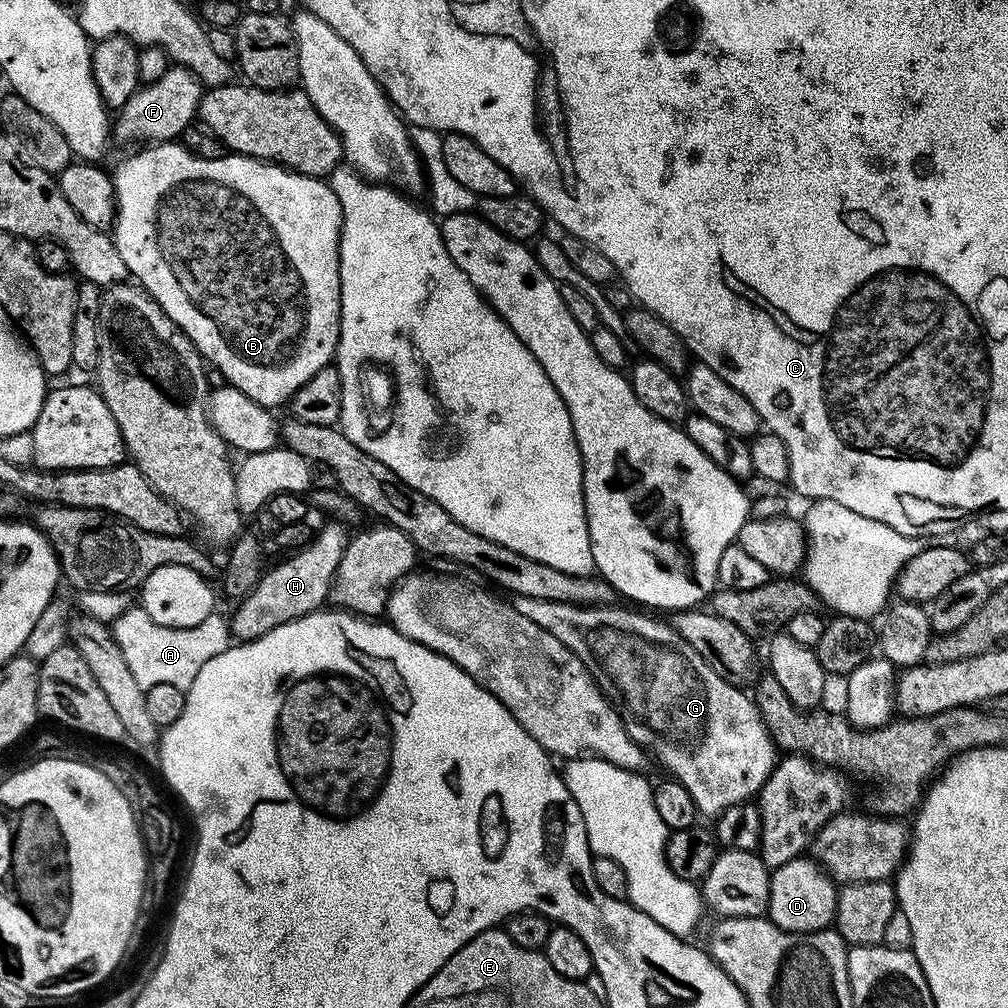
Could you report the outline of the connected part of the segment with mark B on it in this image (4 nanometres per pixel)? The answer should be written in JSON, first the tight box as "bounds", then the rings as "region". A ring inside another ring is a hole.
{"bounds":[111,142,342,410],"region":[[[161,142],[151,146],[141,147],[133,156],[128,156],[120,165],[117,166],[116,172],[111,173],[112,185],[116,187],[116,219],[114,221],[114,239],[116,241],[116,249],[118,254],[122,254],[122,262],[126,262],[129,277],[134,278],[135,283],[139,284],[148,295],[153,296],[158,302],[158,306],[168,317],[176,323],[178,327],[184,331],[190,338],[190,342],[200,352],[201,357],[209,365],[212,364],[225,376],[227,383],[231,387],[242,390],[242,394],[246,394],[246,398],[250,398],[254,402],[258,402],[269,410],[276,410],[279,404],[287,405],[291,401],[292,395],[301,388],[306,382],[310,382],[310,378],[314,378],[314,374],[318,374],[318,370],[329,367],[333,363],[336,347],[340,341],[340,231],[342,230],[342,206],[340,200],[334,194],[331,183],[325,182],[318,176],[303,176],[300,172],[293,172],[286,168],[281,168],[278,164],[273,164],[266,160],[255,160],[253,156],[237,156],[235,154],[225,154],[217,160],[207,160],[206,158],[198,158],[193,152],[188,151],[180,142]]]}

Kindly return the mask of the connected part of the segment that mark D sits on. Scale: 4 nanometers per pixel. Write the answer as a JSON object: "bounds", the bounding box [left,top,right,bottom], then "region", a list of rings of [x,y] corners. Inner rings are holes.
{"bounds":[767,858,837,932],"region":[[[811,858],[786,862],[771,873],[767,919],[787,932],[823,932],[836,918],[837,885]]]}

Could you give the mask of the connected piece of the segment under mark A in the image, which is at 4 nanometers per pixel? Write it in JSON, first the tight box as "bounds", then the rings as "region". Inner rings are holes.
{"bounds":[111,606,234,689],"region":[[[128,606],[121,616],[111,621],[112,636],[122,650],[122,658],[126,658],[126,666],[130,666],[130,674],[134,674],[134,682],[144,689],[159,686],[162,682],[169,686],[187,689],[198,678],[198,670],[210,662],[210,658],[218,658],[228,648],[233,647],[234,637],[227,615],[219,616],[219,611],[212,611],[198,626],[189,628],[171,628],[158,626],[139,606]]]}

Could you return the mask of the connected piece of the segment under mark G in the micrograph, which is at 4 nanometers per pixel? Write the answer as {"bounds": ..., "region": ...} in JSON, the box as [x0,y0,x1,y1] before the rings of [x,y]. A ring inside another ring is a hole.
{"bounds":[514,596,778,818],"region":[[[522,596],[515,597],[514,603],[518,614],[526,614],[534,626],[542,626],[542,630],[554,634],[562,646],[569,648],[586,665],[604,697],[619,714],[626,734],[630,734],[632,741],[639,744],[655,763],[657,760],[671,779],[690,790],[690,798],[694,798],[701,817],[716,818],[728,807],[751,801],[759,793],[776,767],[778,749],[756,709],[755,699],[721,678],[704,661],[702,654],[672,629],[671,623],[664,621],[663,624],[652,617],[655,615],[631,607],[584,608],[581,604],[544,602],[542,598]]]}

